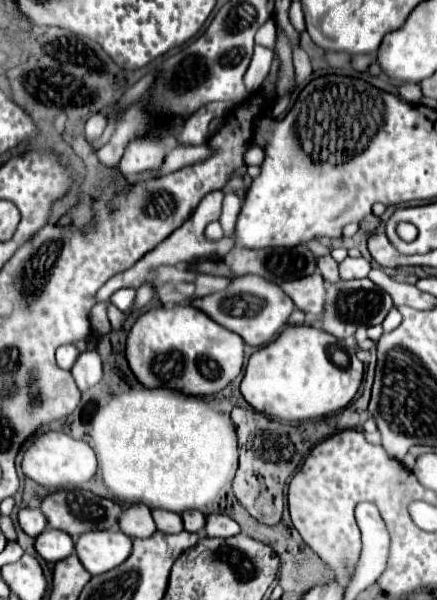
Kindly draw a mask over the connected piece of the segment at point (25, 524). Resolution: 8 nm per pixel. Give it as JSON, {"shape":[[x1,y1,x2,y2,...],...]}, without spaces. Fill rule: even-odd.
{"shape":[[22,508,18,512,18,522,20,522,22,530,32,538,36,538,38,534,42,534,48,528,46,516,42,514,40,508]]}

